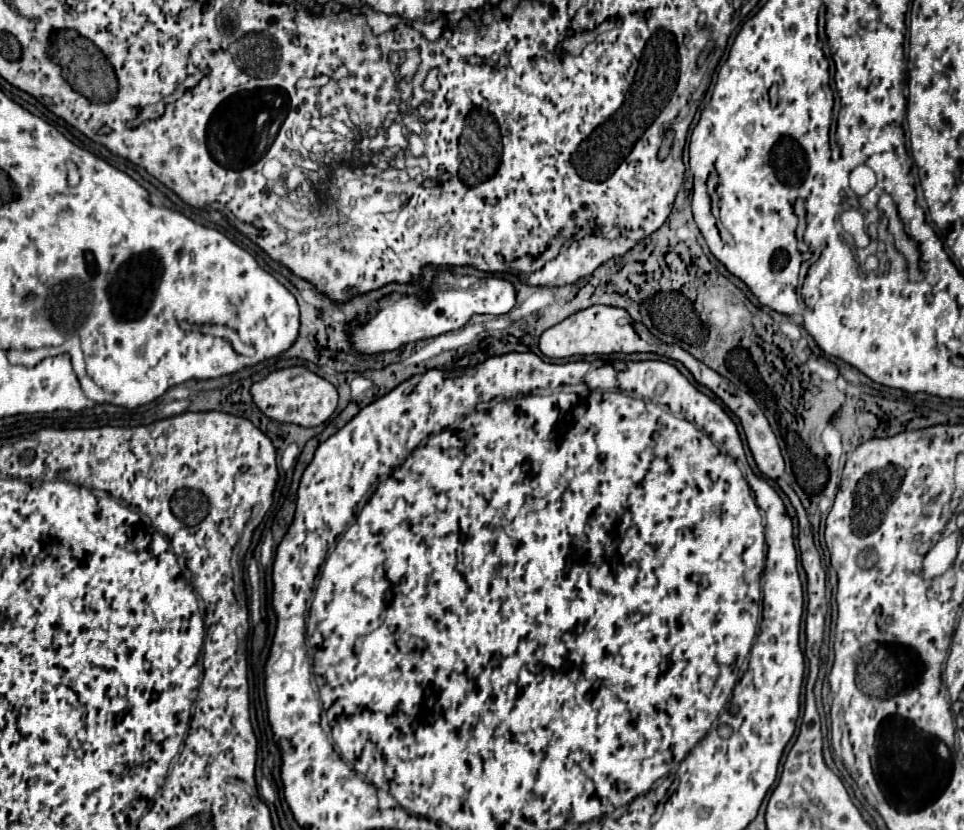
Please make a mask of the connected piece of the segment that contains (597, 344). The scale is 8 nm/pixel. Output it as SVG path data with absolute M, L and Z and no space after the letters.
M593 305L583 309L565 321L549 327L541 339L539 349L545 357L551 359L567 359L575 355L609 355L609 353L657 353L663 355L663 343L647 331L645 325L633 323L625 309L607 307L607 305Z

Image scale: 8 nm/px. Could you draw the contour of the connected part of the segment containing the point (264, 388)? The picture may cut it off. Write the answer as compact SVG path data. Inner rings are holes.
M307 367L281 369L281 371L271 373L269 377L265 377L259 383L261 385L251 387L253 401L267 417L271 417L275 421L295 423L301 427L307 427L307 421L311 421L311 427L317 427L321 423L325 423L337 407L337 389L329 381L325 381L319 375L315 375L313 371L309 371Z

